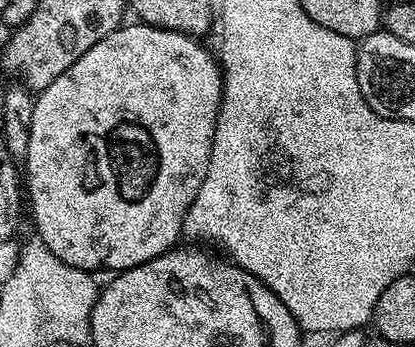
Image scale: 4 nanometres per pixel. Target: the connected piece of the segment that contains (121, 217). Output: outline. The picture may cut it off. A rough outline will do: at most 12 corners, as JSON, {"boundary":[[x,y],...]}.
{"boundary":[[121,25],[35,95],[46,248],[129,270],[177,245],[222,67]]}

